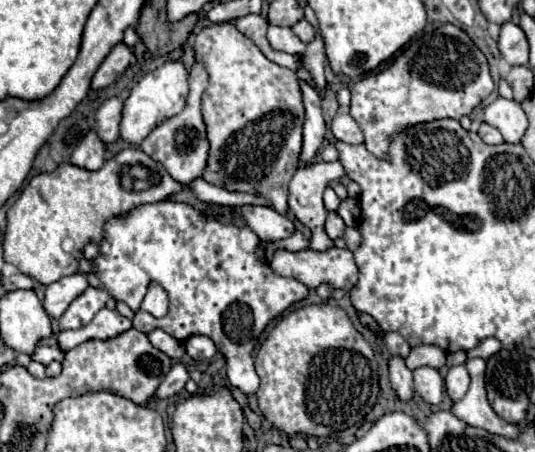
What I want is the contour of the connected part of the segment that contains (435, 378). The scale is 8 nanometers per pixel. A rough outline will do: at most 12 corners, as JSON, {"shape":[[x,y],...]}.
{"shape":[[434,368],[414,370],[414,388],[430,404],[440,404],[444,380]]}

